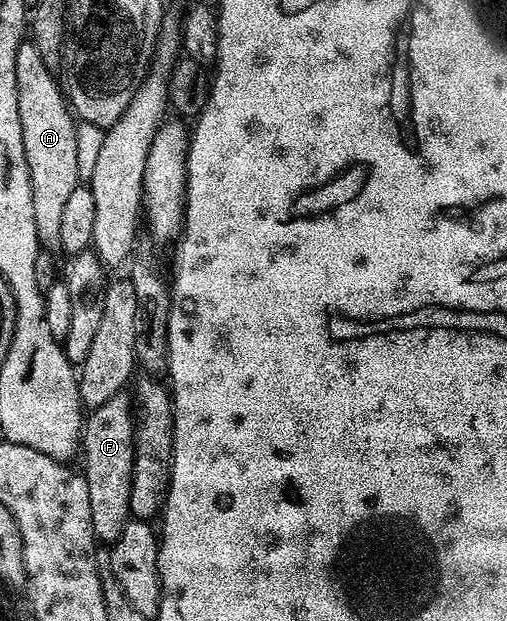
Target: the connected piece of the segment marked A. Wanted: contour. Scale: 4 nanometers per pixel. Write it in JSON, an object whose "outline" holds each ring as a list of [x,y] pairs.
{"outline":[[[23,42],[16,50],[16,110],[20,114],[20,134],[24,138],[24,158],[30,175],[32,214],[36,218],[38,243],[58,246],[64,205],[72,190],[80,186],[76,170],[76,120],[37,47],[41,48],[37,43]]]}

